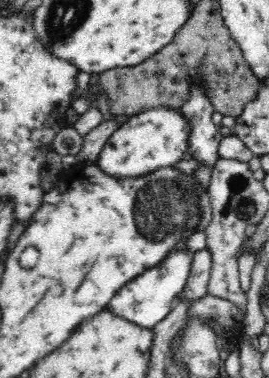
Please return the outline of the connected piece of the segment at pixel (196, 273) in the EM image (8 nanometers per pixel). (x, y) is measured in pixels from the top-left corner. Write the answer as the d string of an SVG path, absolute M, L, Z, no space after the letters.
M207 248L193 257L187 283L178 296L178 300L191 303L205 297L211 273L211 258L211 253Z

